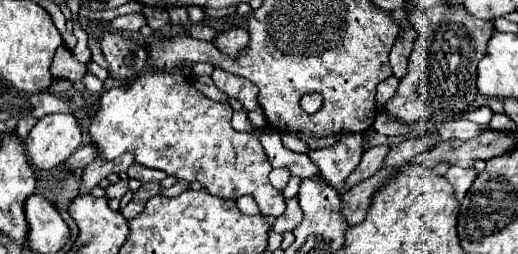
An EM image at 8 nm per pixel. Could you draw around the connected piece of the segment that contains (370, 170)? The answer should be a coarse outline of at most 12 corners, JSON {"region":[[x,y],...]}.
{"region":[[389,145],[363,151],[361,163],[345,179],[345,191],[383,167]]}

